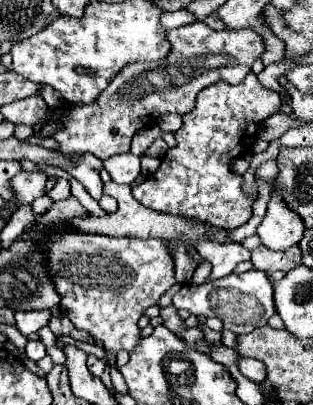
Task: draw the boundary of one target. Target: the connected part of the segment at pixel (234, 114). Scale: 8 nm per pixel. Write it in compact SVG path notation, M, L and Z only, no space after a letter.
M252 72L244 78L242 84L232 86L226 82L214 82L212 86L204 88L198 94L196 110L182 116L184 124L176 132L178 146L170 148L166 152L166 156L162 156L162 164L154 174L150 174L142 184L132 188L132 196L140 204L144 204L146 208L152 208L156 212L184 214L188 218L198 218L198 220L204 220L204 222L208 222L216 228L224 228L224 230L234 230L234 228L242 226L252 216L254 200L242 194L242 188L240 188L242 176L234 174L230 170L230 164L234 158L242 156L252 146L252 142L256 138L256 126L260 126L260 122L264 122L268 116L272 116L278 110L278 106L280 106L278 92L262 88L256 74L252 74Z

